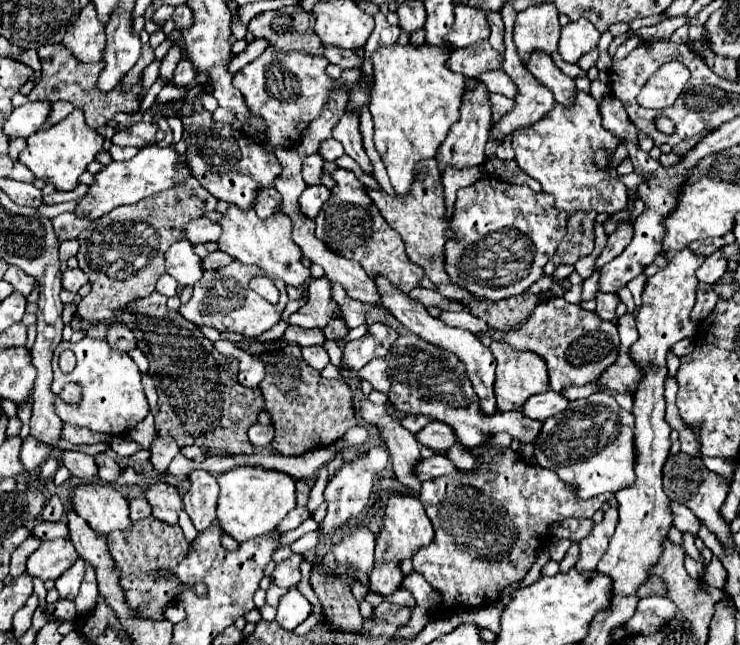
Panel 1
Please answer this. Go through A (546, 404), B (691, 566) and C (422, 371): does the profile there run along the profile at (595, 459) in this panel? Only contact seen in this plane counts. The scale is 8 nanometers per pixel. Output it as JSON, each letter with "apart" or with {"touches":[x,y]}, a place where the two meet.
{"A":{"touches":[558,412]},"B":"apart","C":{"touches":[539,432]}}

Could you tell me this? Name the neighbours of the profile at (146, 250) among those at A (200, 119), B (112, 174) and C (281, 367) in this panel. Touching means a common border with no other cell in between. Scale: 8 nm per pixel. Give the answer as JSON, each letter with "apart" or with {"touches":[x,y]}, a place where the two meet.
{"A":{"touches":[205,188]},"B":{"touches":[144,198]},"C":"apart"}

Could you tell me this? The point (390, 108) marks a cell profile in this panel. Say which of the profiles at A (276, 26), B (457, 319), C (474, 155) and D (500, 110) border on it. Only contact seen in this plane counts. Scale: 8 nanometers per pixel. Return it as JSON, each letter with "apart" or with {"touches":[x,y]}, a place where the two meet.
{"A":"apart","B":"apart","C":{"touches":[452,124]},"D":"apart"}

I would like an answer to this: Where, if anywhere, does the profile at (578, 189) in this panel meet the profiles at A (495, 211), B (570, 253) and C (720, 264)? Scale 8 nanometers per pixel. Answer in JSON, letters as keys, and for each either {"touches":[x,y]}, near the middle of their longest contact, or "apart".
{"A":{"touches":[552,203]},"B":{"touches":[581,211]},"C":"apart"}

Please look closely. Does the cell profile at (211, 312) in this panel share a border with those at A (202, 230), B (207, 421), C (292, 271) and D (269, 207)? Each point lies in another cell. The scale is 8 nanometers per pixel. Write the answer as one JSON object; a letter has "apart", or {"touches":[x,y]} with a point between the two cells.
{"A":"apart","B":{"touches":[187,319]},"C":{"touches":[246,264]},"D":"apart"}

